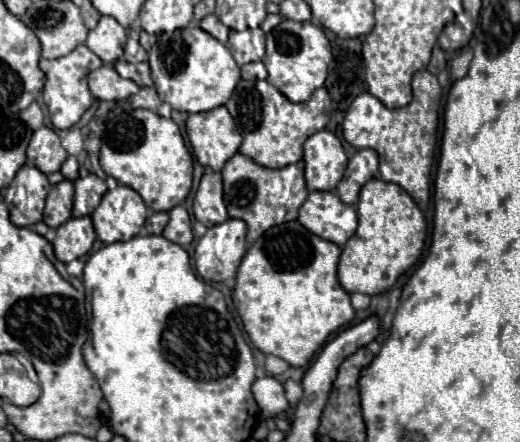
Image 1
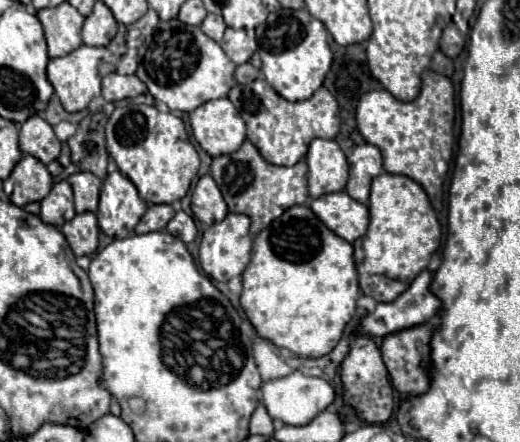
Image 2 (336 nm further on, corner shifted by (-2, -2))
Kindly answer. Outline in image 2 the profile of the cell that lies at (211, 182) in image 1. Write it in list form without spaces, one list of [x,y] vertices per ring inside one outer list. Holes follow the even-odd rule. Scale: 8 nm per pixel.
[[[209,174],[203,176],[195,186],[191,196],[191,210],[203,224],[221,222],[227,216],[227,206],[221,198],[221,190],[217,190],[217,184]]]

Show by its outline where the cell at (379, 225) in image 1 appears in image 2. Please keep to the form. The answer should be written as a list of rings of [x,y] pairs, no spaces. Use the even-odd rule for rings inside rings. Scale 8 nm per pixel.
[[[387,172],[379,174],[371,184],[369,218],[367,234],[353,242],[359,288],[377,302],[391,302],[409,288],[421,270],[427,268],[431,254],[439,248],[439,220],[435,234],[435,210],[431,208],[425,190],[407,176]]]

